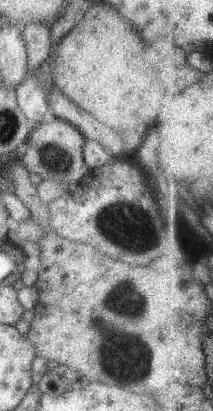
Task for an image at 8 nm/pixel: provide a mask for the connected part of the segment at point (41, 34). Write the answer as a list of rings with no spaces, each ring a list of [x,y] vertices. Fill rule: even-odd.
[[[29,24],[21,28],[26,51],[26,70],[34,72],[51,53],[49,27],[45,24]]]

